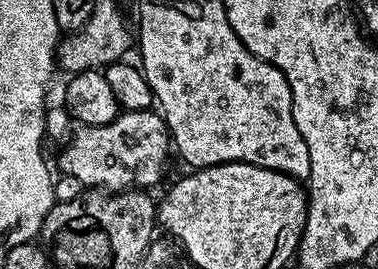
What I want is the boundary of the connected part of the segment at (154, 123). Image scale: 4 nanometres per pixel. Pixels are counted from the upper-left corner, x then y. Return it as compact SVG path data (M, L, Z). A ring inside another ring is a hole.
M124 111L105 125L80 126L62 144L59 171L77 177L87 189L112 193L131 188L151 189L167 167L169 136L162 114L150 111Z

